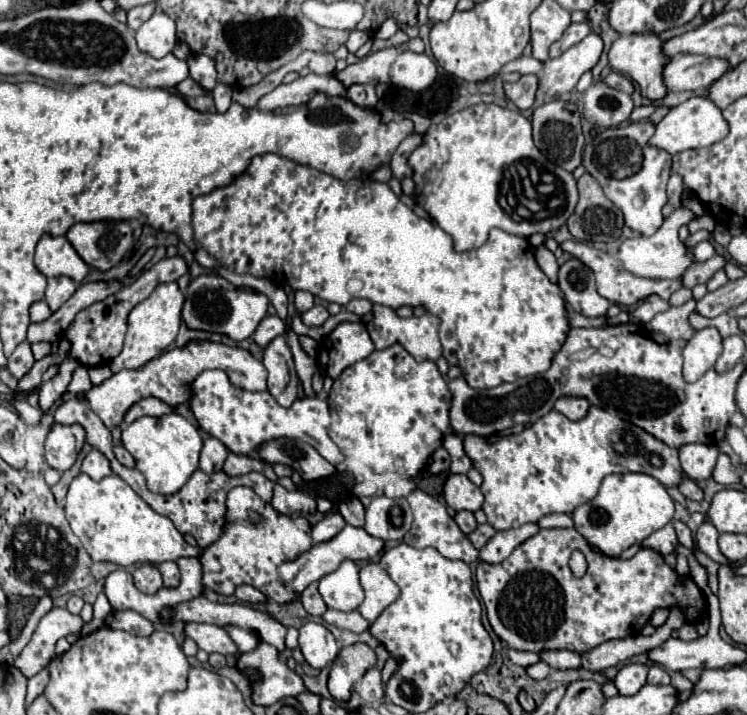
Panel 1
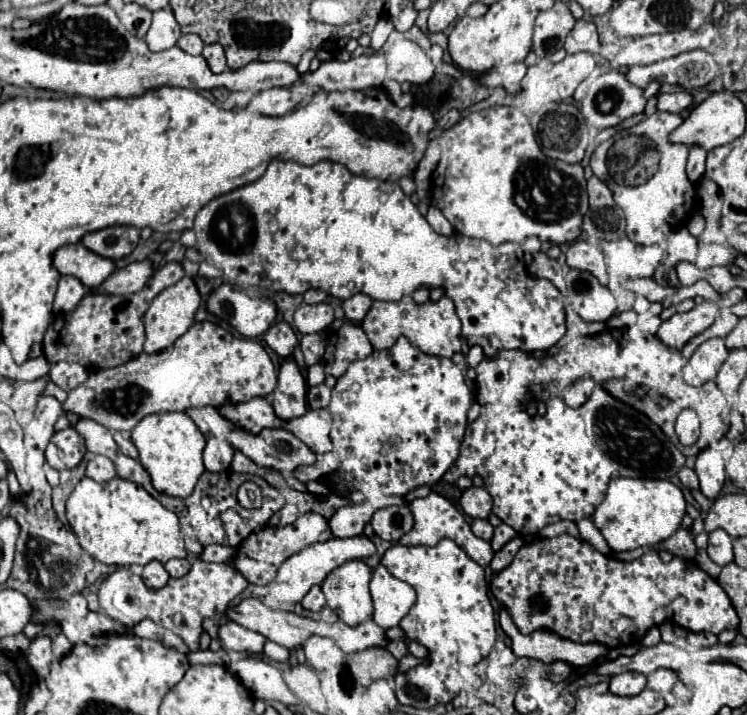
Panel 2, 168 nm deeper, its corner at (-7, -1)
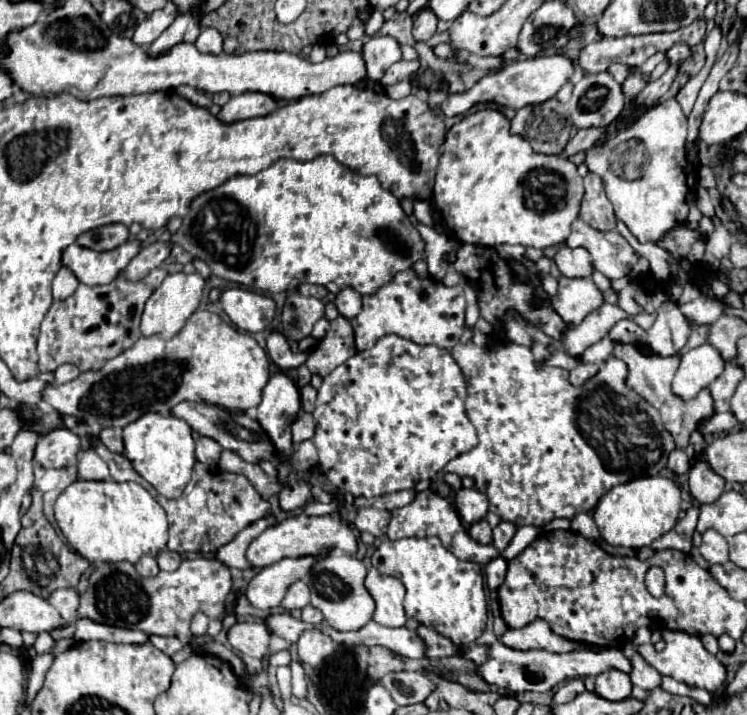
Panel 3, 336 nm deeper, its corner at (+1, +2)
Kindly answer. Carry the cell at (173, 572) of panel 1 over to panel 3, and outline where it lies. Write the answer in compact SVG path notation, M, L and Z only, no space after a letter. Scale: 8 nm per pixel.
M160 551L158 553L158 557L156 557L156 561L158 561L158 567L162 569L162 571L174 571L178 565L180 565L180 555L178 553L174 553L174 551Z

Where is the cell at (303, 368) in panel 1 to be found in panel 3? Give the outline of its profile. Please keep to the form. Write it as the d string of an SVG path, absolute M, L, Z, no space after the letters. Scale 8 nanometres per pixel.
M304 385L300 389L300 397L302 397L302 411L312 413L314 409L314 401L316 401L316 389L312 385Z

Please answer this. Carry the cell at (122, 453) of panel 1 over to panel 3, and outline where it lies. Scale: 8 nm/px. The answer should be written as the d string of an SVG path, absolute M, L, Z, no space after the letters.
M102 427L100 433L98 433L98 437L100 437L100 441L102 441L110 451L114 451L114 453L122 453L122 451L124 451L122 439L120 439L120 435L118 435L114 429Z

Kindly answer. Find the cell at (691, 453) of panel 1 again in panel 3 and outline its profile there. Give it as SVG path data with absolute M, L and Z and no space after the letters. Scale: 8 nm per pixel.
M696 461L690 471L688 471L688 485L690 485L690 495L700 503L714 503L720 493L724 491L726 481L718 475L714 475L704 461Z

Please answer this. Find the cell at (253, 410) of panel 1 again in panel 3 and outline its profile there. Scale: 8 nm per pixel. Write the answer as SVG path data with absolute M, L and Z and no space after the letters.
M300 413L300 417L292 425L292 441L294 445L300 445L306 439L312 439L314 435L314 421L308 413Z

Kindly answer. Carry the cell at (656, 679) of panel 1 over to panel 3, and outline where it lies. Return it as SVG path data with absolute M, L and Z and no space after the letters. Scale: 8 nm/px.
M626 645L626 647L624 647L624 653L626 653L626 657L632 661L630 679L632 679L634 687L638 687L638 689L642 689L642 691L652 691L652 689L656 689L656 687L660 685L660 679L662 679L662 677L660 677L648 663L644 663L644 661L636 655L636 651L632 649L632 645Z

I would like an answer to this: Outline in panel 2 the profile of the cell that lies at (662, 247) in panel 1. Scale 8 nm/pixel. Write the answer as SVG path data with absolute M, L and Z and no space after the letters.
M620 238L614 242L600 240L600 248L604 252L608 274L618 278L652 278L662 262L662 248L656 244L642 246L628 238Z

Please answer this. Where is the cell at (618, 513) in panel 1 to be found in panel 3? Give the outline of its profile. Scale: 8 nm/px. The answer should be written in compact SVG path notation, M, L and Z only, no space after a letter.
M654 475L654 477L640 477L628 483L618 483L602 497L594 507L594 523L600 529L602 539L610 547L628 547L628 549L642 549L650 547L656 539L668 533L678 519L680 511L680 489L674 485L672 479Z

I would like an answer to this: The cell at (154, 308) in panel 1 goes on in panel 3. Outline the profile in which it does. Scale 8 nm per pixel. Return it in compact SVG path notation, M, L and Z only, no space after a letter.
M172 273L168 275L162 285L152 293L152 297L146 301L144 313L142 313L142 323L140 323L140 331L144 337L150 335L158 335L158 337L174 337L184 323L188 321L188 317L198 309L200 297L202 297L202 289L204 289L204 279L198 273L186 275L186 273Z

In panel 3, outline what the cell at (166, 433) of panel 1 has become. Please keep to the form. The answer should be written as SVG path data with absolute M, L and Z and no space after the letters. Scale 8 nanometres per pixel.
M144 413L130 425L122 429L122 443L124 443L124 457L132 463L132 469L148 481L156 493L160 493L164 499L178 499L186 485L192 481L192 469L196 463L194 457L194 441L192 441L192 429L168 415L162 417L160 413Z

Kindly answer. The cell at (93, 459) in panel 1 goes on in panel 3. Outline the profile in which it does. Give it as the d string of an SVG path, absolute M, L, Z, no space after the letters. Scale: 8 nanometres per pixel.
M86 449L82 459L78 461L78 479L86 479L86 481L108 481L110 479L110 471L106 463L92 449Z

